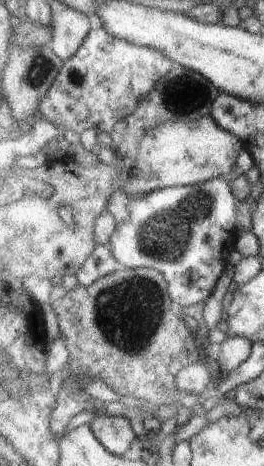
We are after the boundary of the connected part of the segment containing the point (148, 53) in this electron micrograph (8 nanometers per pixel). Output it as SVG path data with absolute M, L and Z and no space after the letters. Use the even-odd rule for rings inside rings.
M102 25L98 29L91 29L79 50L65 61L53 86L43 97L39 111L48 120L57 123L63 132L82 133L90 127L97 131L112 131L112 127L137 110L137 107L141 105L141 100L149 95L159 80L165 78L173 70L174 65L175 63L158 50L120 39L108 32Z

